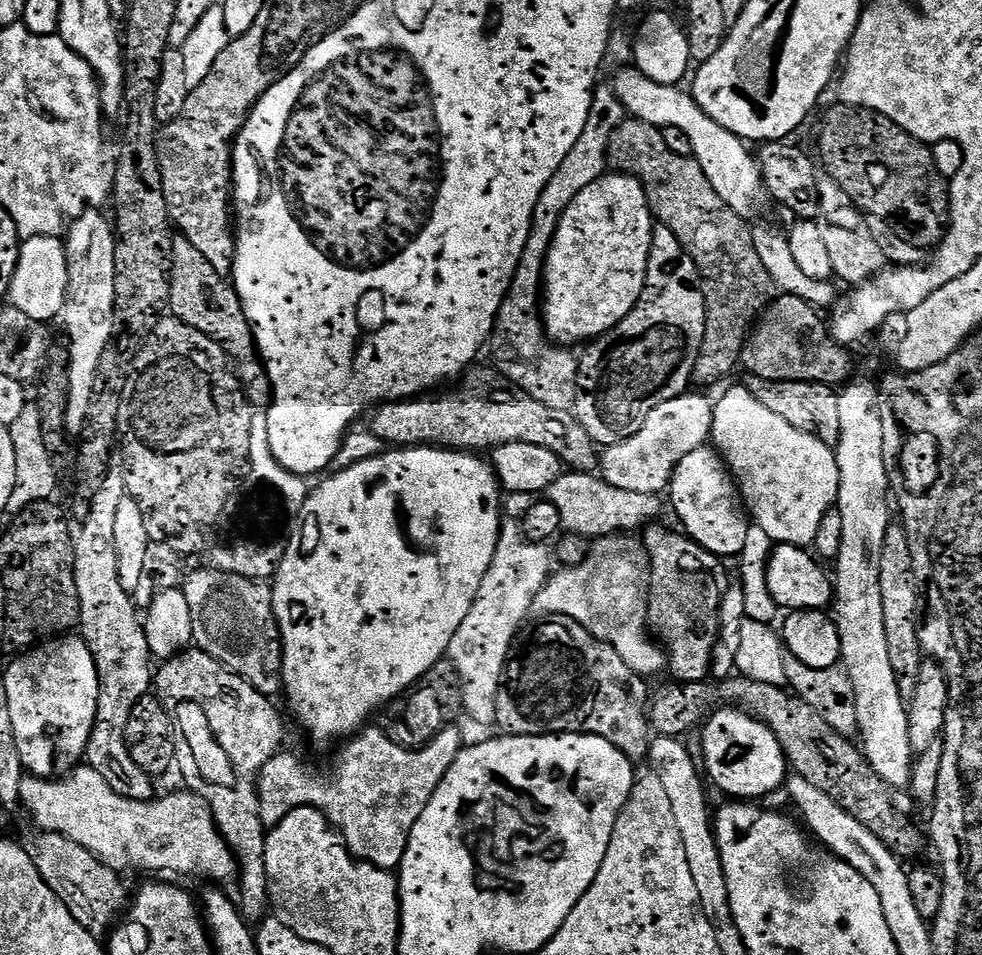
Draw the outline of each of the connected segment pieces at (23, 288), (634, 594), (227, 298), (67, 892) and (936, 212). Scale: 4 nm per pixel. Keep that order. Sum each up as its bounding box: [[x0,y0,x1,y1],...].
[[8,236,68,322],[532,534,666,678],[168,234,272,410],[34,831,130,938],[820,103,950,250]]

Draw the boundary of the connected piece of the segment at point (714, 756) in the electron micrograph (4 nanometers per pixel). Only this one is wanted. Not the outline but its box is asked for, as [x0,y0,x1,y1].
[702,706,790,802]

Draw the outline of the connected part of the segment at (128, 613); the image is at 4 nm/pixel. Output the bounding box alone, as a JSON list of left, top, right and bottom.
[74,466,154,801]

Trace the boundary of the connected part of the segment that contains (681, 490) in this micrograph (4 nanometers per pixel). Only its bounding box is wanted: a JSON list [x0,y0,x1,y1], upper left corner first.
[671,446,750,557]

